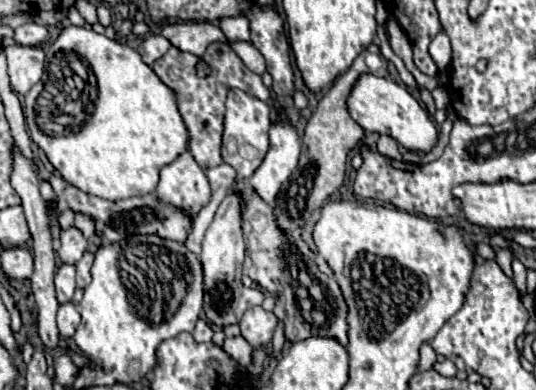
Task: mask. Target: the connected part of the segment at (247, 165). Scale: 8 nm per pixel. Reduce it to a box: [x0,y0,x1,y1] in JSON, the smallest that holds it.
[222,90,270,180]

